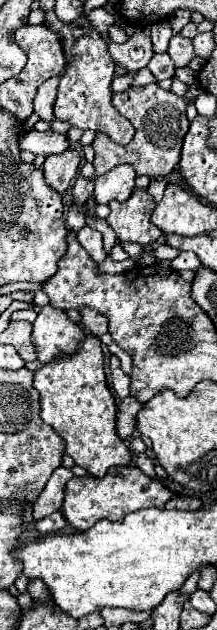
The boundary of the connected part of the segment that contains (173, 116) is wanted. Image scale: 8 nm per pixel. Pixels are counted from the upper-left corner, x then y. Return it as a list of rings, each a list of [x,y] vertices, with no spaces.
[[[154,82],[144,88],[128,88],[128,92],[114,94],[112,104],[122,116],[126,116],[132,122],[136,134],[134,134],[132,142],[126,146],[112,142],[104,134],[96,134],[96,140],[92,144],[92,148],[96,150],[96,158],[92,162],[96,176],[104,174],[120,164],[130,164],[130,166],[134,166],[136,174],[146,174],[150,178],[168,176],[174,170],[174,166],[180,162],[182,142],[184,142],[184,136],[186,136],[188,124],[190,124],[186,118],[186,100],[182,100],[182,96],[176,96],[174,92],[162,90]]]

